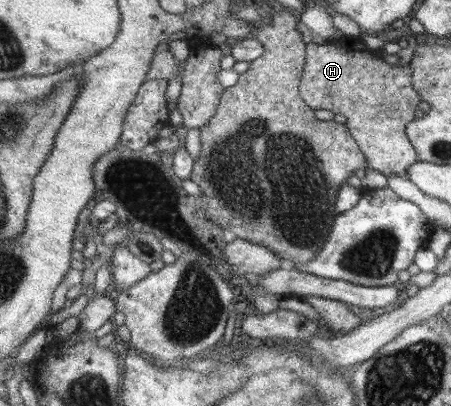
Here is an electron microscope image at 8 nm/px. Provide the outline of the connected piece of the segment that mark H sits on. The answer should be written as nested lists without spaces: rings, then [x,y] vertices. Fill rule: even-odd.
[[[341,36],[326,41],[324,45],[310,42],[305,49],[305,62],[300,77],[300,97],[314,111],[324,109],[331,114],[345,118],[345,127],[352,134],[366,157],[366,168],[381,173],[396,182],[407,177],[407,169],[418,159],[408,136],[404,133],[408,124],[414,121],[424,108],[422,99],[412,85],[412,69],[407,66],[392,66],[377,57],[377,52],[363,45],[359,37]]]

